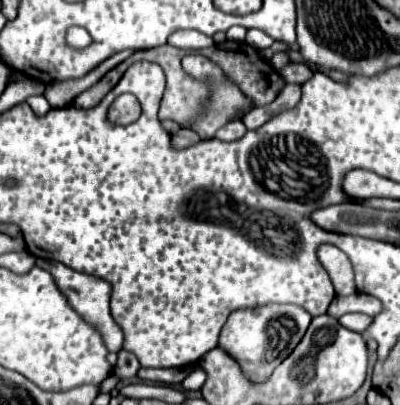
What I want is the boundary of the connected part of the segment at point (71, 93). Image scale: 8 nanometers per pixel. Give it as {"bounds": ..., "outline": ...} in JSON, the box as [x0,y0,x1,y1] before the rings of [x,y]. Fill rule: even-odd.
{"bounds":[44,50,132,108],"outline":[[[124,50],[114,54],[112,58],[104,60],[98,68],[94,68],[92,72],[88,72],[86,76],[78,78],[78,80],[64,80],[64,82],[50,82],[44,90],[44,98],[50,102],[52,108],[64,108],[70,106],[74,102],[74,98],[78,94],[82,94],[82,90],[88,90],[90,86],[94,86],[108,70],[112,70],[114,66],[118,66],[122,60],[126,60],[132,54],[132,50]]]}

